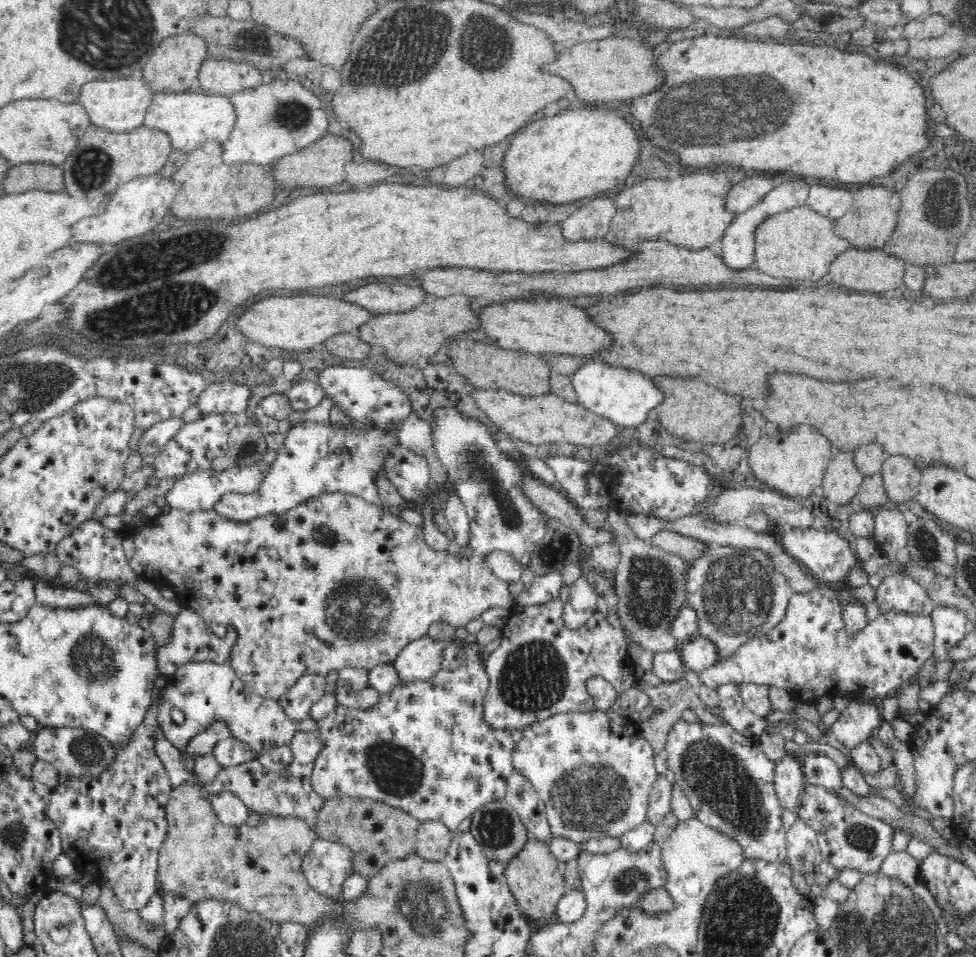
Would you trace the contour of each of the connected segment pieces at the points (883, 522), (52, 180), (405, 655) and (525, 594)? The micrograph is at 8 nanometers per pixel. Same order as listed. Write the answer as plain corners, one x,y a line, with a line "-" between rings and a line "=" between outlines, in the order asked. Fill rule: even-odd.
900,506
873,513
873,535
890,561
907,561
906,525
=
24,161
13,164
4,177
3,192
31,188
64,190
64,170
50,161
=
425,636
400,649
392,665
400,681
426,681
439,672
441,648
444,642
=
556,570
536,574
532,584
526,586
524,591
515,598
517,607
532,606
553,602
560,597
561,591
568,586
562,574

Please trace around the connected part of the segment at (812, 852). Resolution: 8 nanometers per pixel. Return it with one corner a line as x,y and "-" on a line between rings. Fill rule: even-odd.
797,818
794,824
785,831
785,859
792,870
802,873
817,870
817,865
823,860
817,832
808,823

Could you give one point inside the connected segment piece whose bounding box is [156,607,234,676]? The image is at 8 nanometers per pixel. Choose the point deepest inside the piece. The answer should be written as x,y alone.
193,639

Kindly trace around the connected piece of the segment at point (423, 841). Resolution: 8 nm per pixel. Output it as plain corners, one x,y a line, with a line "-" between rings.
442,819
421,821
415,838
415,852
426,859
442,859
450,846
453,831

